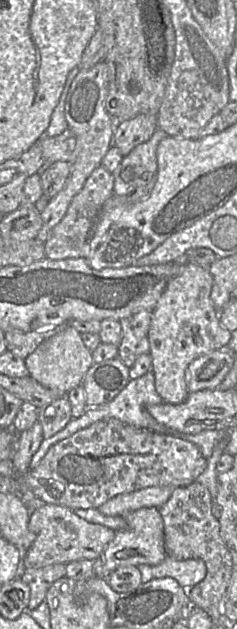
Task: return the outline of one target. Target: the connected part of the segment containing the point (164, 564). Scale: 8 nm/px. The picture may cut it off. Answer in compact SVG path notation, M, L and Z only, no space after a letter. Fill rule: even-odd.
M165 556L158 565L139 565L142 583L155 578L171 577L184 589L190 589L206 576L206 565L201 559L175 560Z

